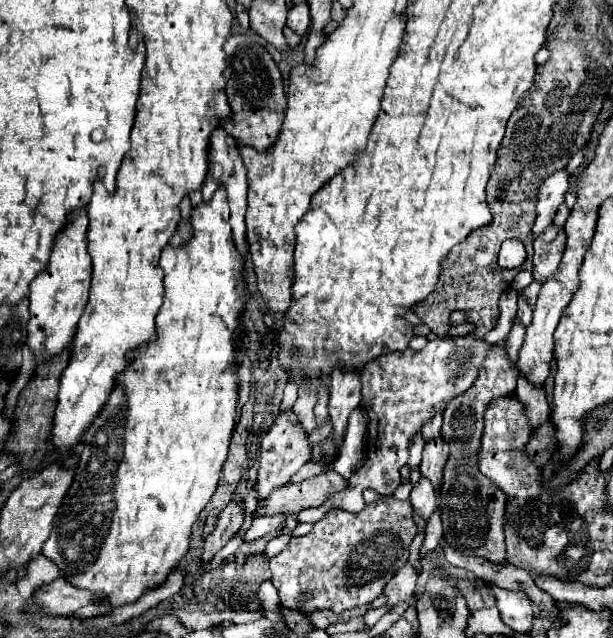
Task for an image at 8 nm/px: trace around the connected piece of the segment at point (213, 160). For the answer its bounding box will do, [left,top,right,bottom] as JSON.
[202,127,248,257]

